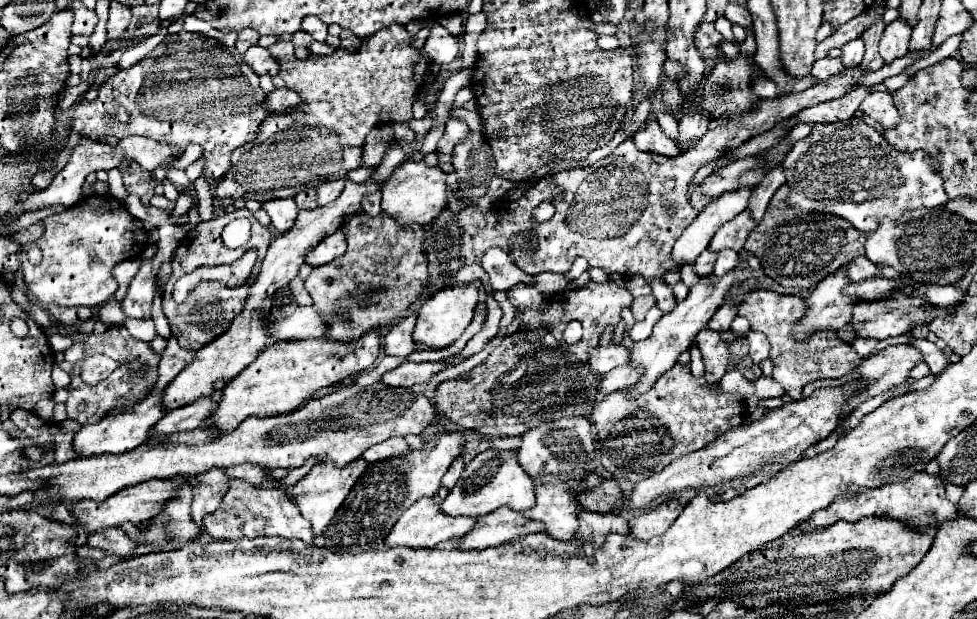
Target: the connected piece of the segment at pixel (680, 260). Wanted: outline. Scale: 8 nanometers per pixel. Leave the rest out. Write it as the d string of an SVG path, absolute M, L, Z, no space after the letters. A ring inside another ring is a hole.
M738 188L732 192L724 192L714 202L710 202L676 240L672 250L672 258L676 260L676 264L680 266L692 264L706 250L716 230L724 222L732 220L736 214L746 210L748 198L750 198L750 188Z

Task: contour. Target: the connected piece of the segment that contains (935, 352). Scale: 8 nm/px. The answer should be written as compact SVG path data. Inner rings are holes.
M914 338L914 340L912 340L912 342L908 342L908 344L920 350L920 354L924 356L924 362L928 364L928 368L930 368L930 372L932 372L932 374L940 374L940 372L950 364L950 362L948 362L948 358L942 354L942 350L940 350L940 348L936 348L930 340Z

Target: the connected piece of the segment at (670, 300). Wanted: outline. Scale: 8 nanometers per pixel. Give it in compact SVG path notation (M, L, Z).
M650 280L650 288L652 288L652 294L656 298L656 304L658 304L658 308L662 312L670 312L676 306L672 288L664 280Z

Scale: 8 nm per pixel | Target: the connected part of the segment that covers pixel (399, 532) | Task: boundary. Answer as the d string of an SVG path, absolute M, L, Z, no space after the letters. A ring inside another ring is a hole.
M420 498L416 504L412 504L400 520L392 526L388 536L384 538L386 546L410 546L410 548L436 548L440 542L454 540L468 530L472 530L476 518L466 516L448 516L440 510L440 504L434 498Z

